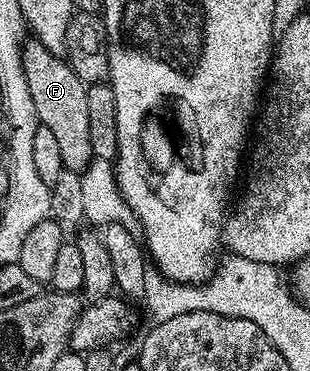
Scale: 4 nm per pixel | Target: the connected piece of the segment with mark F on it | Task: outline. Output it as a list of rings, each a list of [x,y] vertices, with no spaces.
[[[34,37],[28,38],[23,44],[21,63],[25,69],[25,81],[29,81],[29,94],[33,97],[33,106],[37,109],[37,117],[41,126],[54,133],[57,145],[61,152],[61,161],[68,171],[82,173],[89,166],[91,159],[95,158],[93,145],[89,145],[89,108],[87,103],[88,84],[73,73],[63,55],[55,55]]]

